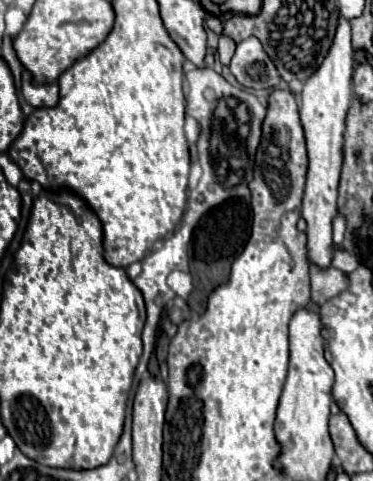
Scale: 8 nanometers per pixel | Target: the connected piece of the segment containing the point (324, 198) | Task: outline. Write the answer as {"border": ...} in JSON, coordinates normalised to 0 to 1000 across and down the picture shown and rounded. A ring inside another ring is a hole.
{"border":[[[912,40],[901,60],[895,89],[885,98],[879,119],[853,139],[853,148],[815,173],[804,210],[804,247],[820,281],[826,306],[826,368],[815,393],[810,451],[826,464],[826,543],[858,559],[890,555],[895,538],[895,505],[890,505],[890,459],[906,443],[906,372],[917,347],[917,277],[922,277],[922,243],[944,206],[944,94],[938,94],[938,52],[928,40]]]}

